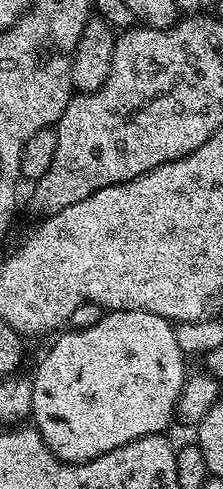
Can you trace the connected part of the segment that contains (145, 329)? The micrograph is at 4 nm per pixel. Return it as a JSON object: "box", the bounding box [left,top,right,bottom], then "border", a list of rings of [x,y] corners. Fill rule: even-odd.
{"box":[30,311,186,463],"border":[[[108,311],[92,327],[68,329],[60,334],[37,365],[36,375],[31,376],[34,401],[30,416],[44,444],[60,460],[85,463],[143,435],[159,435],[169,430],[186,378],[186,352],[178,345],[176,328],[169,320],[145,311]]]}

